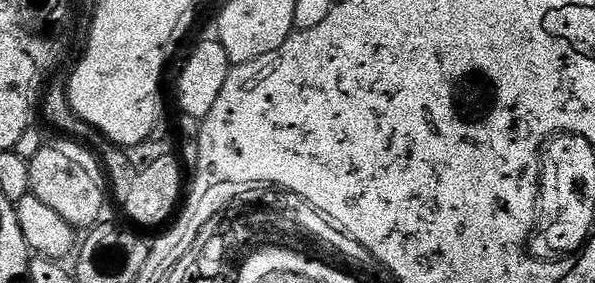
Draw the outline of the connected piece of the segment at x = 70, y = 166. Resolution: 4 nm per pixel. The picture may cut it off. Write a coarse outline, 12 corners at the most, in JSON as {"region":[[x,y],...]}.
{"region":[[79,145],[30,154],[31,193],[73,227],[109,201],[99,161]]}

